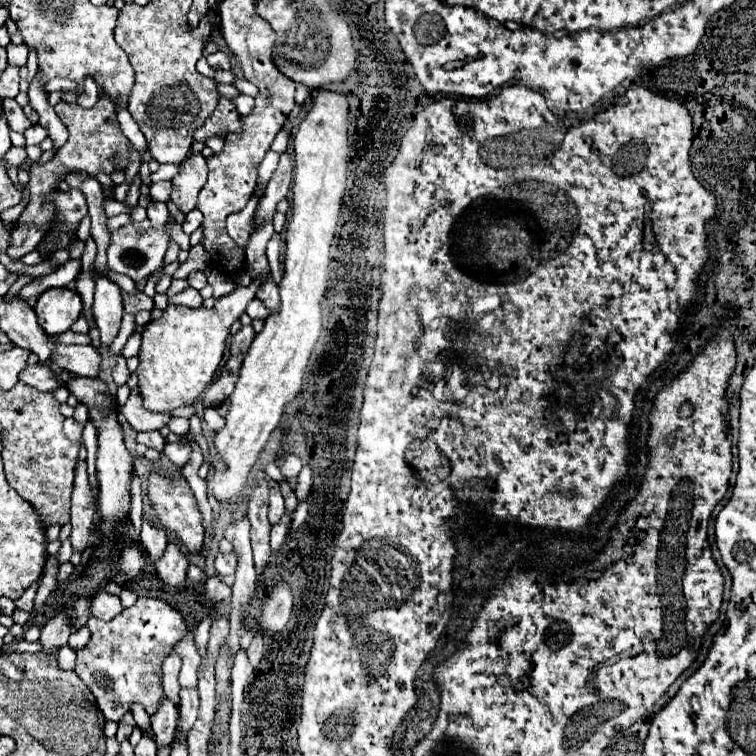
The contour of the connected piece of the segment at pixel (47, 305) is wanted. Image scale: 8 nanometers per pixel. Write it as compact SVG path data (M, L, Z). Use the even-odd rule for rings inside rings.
M67 287L45 291L43 295L39 295L35 305L39 325L47 335L61 335L69 331L71 325L79 319L81 311L81 295L77 291L69 291Z

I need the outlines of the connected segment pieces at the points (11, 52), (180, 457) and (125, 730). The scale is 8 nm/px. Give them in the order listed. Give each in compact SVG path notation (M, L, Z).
M9 45L7 47L9 63L15 67L23 67L27 63L27 55L29 55L29 49L25 45Z
M177 441L177 443L167 443L165 445L165 451L163 451L171 463L175 463L177 467L183 467L187 463L187 459L190 459L192 449L187 441Z
M129 713L129 715L125 715L125 717L123 717L121 721L119 721L119 731L117 731L117 741L121 743L123 739L127 739L127 737L131 735L133 727L135 727L135 719L133 719L133 715Z

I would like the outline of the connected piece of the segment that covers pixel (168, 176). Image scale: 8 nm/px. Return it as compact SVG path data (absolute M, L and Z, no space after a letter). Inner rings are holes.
M161 164L158 171L151 173L150 178L153 183L162 180L171 180L179 173L179 165Z

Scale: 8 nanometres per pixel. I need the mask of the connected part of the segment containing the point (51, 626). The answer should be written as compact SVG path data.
M59 611L43 625L39 641L41 641L45 651L57 653L59 647L69 641L69 635L71 635L71 627L69 627L69 621L67 621L67 613Z

